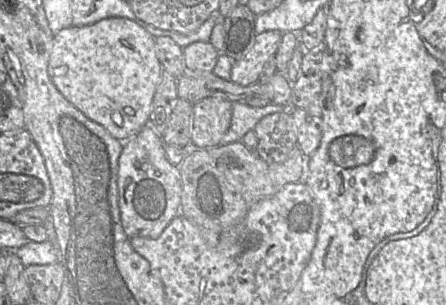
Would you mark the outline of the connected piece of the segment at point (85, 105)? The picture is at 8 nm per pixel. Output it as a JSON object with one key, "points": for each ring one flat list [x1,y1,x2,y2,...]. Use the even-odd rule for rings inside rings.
{"points":[[121,17,60,30,53,37,48,61,48,75,63,97,122,143,136,136,149,124,152,102,162,71,155,38,134,21],[59,66,66,67,64,75,56,74],[126,106,134,109,134,115,124,112],[114,112,122,115,122,125,113,121]]}

